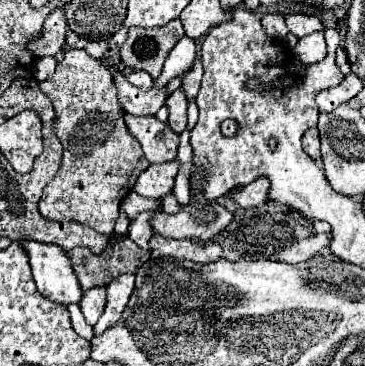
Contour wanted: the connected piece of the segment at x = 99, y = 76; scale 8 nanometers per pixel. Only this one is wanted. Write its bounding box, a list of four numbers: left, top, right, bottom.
[38,48,150,236]

